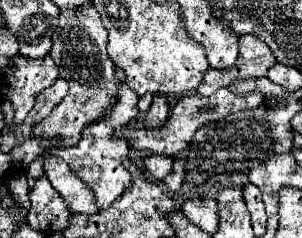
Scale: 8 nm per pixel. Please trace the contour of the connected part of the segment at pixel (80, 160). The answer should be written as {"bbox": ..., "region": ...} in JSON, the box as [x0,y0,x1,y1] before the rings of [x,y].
{"bbox":[52,68,138,209],"region":[[[118,68],[118,80],[120,80],[120,94],[118,94],[118,102],[112,106],[112,112],[108,118],[88,126],[88,130],[84,128],[82,132],[82,140],[78,146],[72,148],[62,148],[62,150],[54,150],[52,156],[64,160],[72,172],[76,172],[76,176],[94,192],[96,202],[100,209],[106,209],[116,198],[120,198],[120,194],[124,194],[124,190],[130,186],[132,176],[124,166],[124,160],[128,160],[130,148],[126,144],[126,140],[120,140],[114,136],[114,130],[120,126],[130,124],[130,120],[136,118],[138,114],[138,96],[124,84],[124,74]]]}

